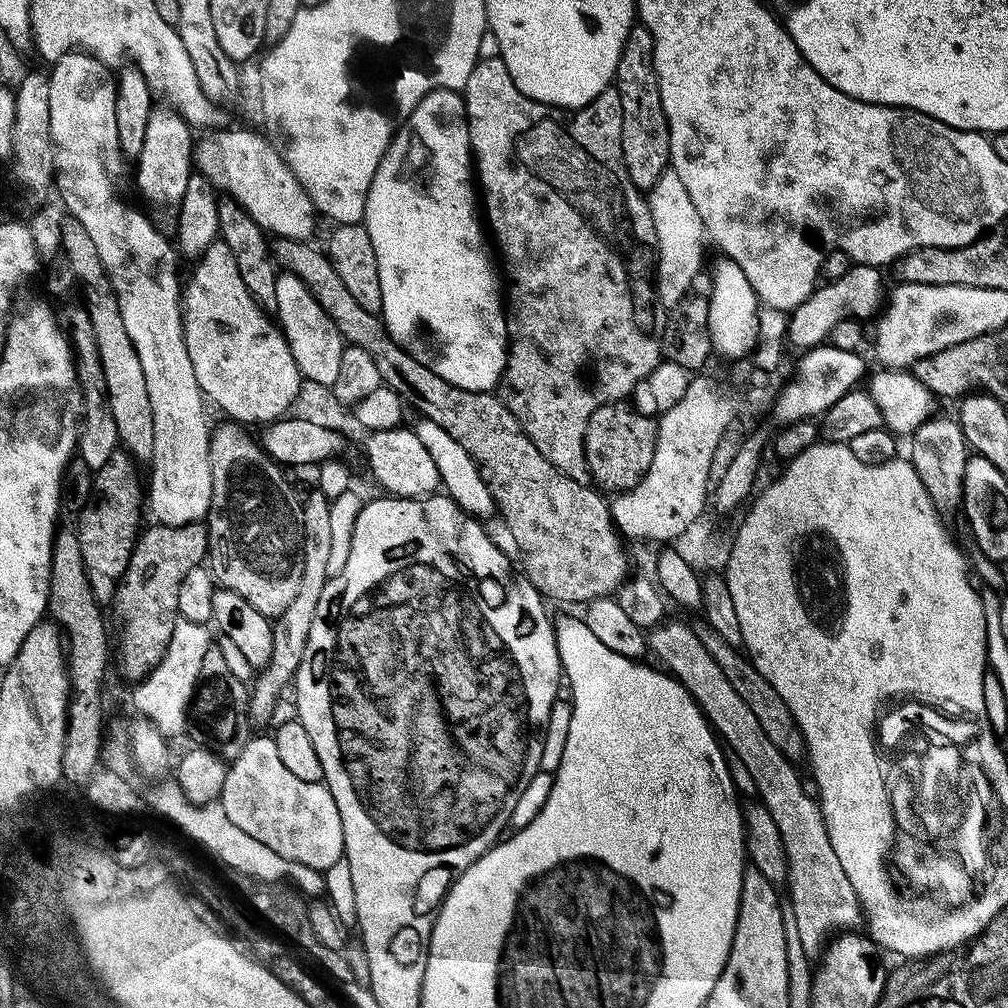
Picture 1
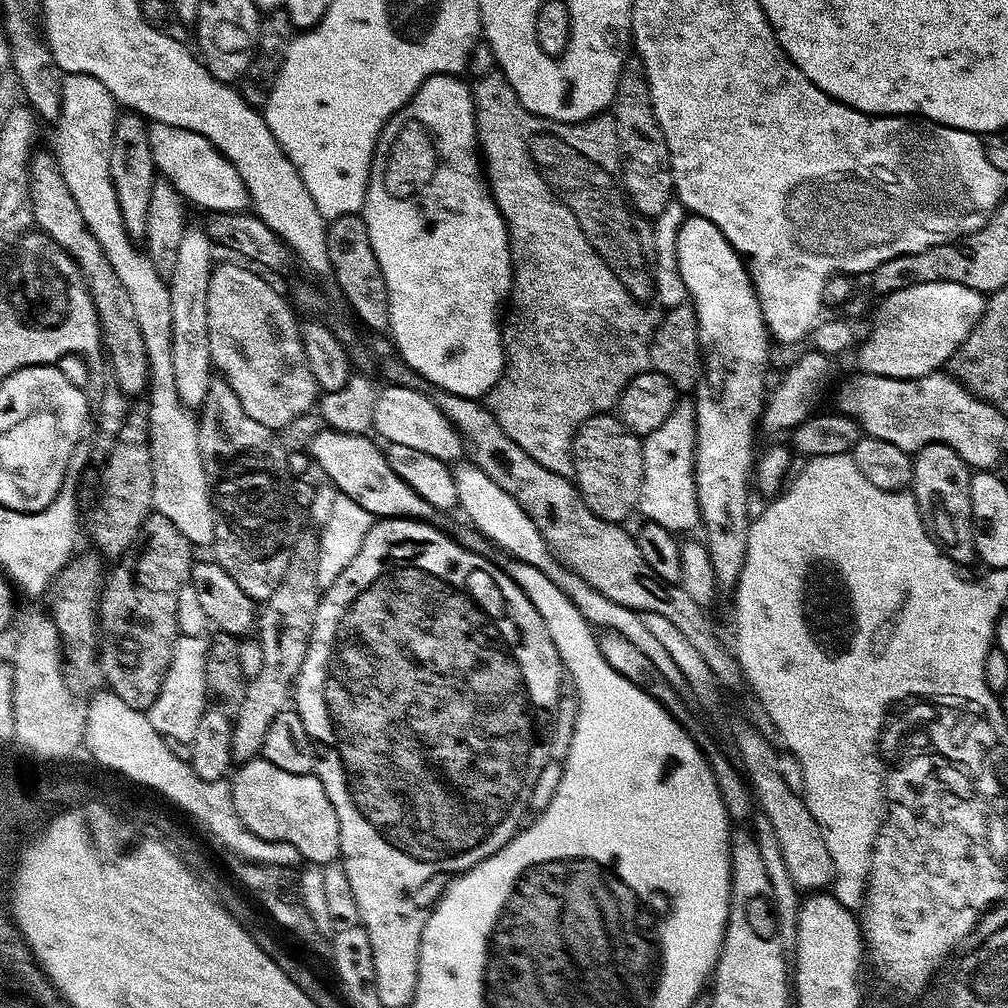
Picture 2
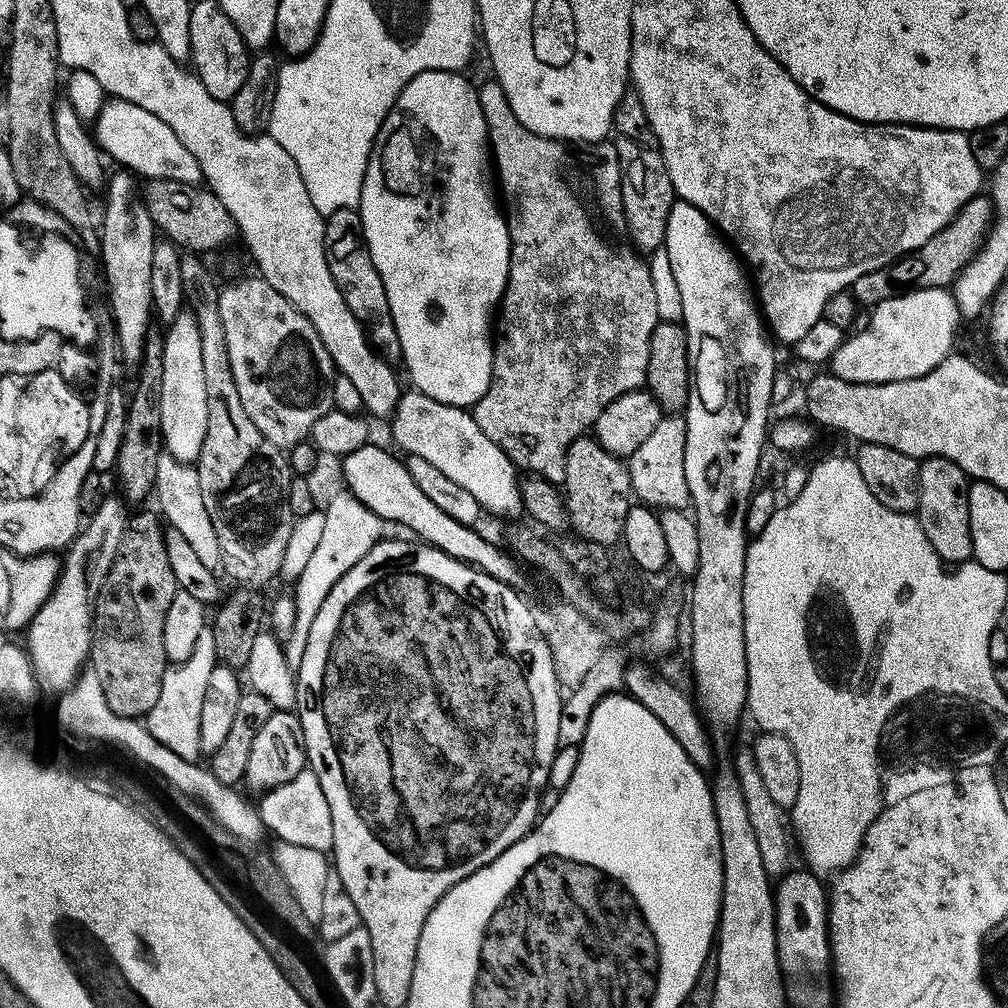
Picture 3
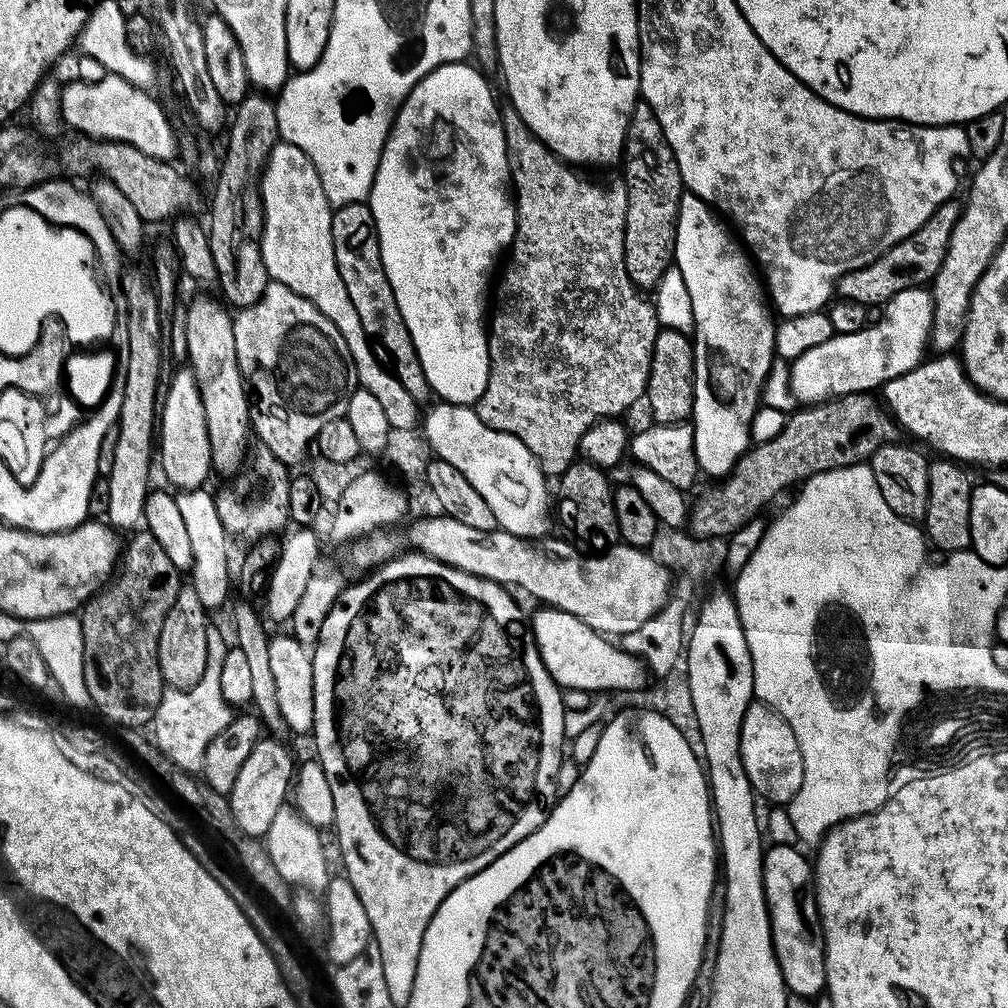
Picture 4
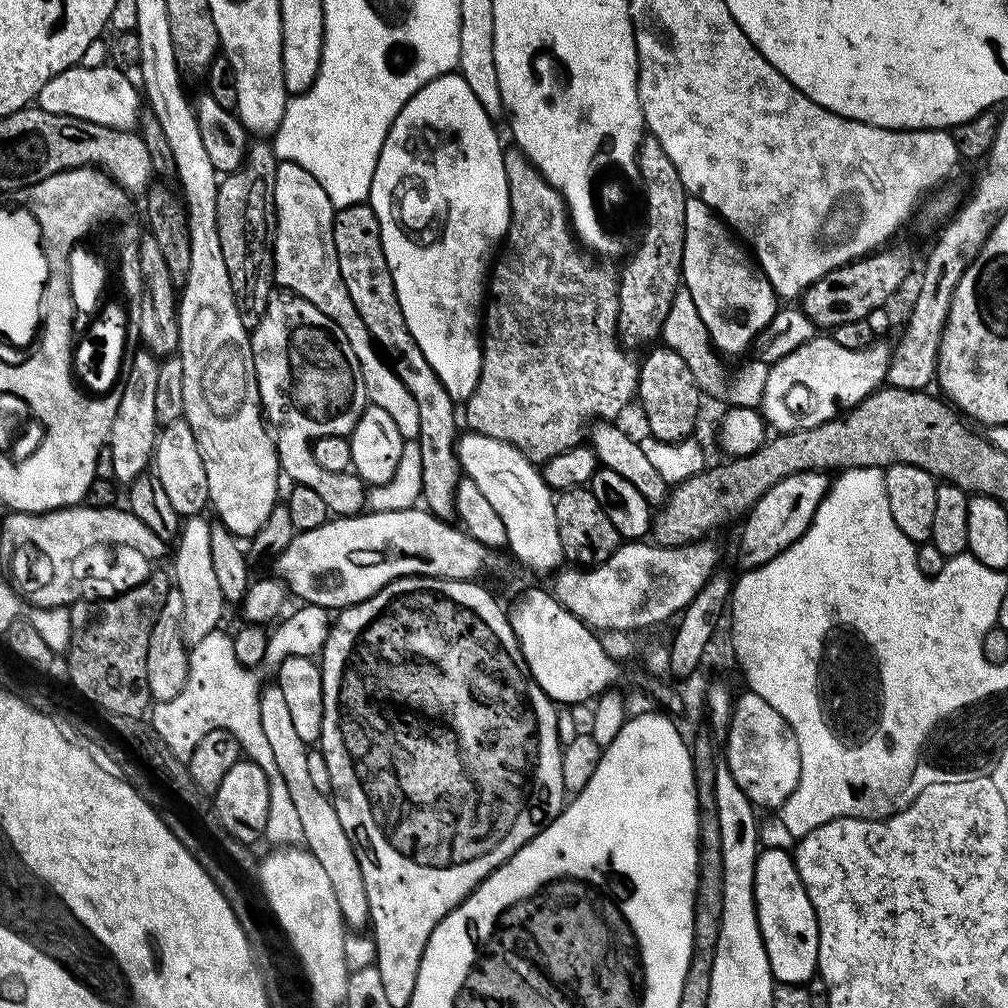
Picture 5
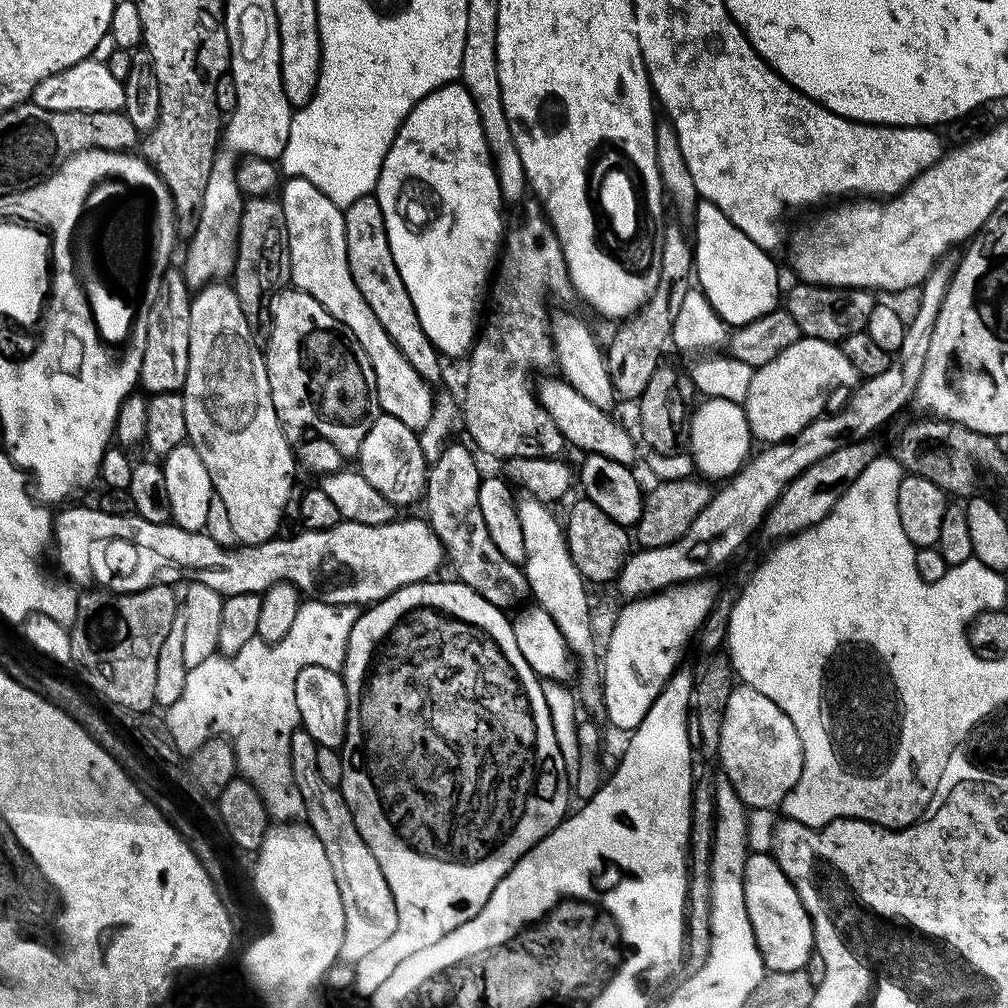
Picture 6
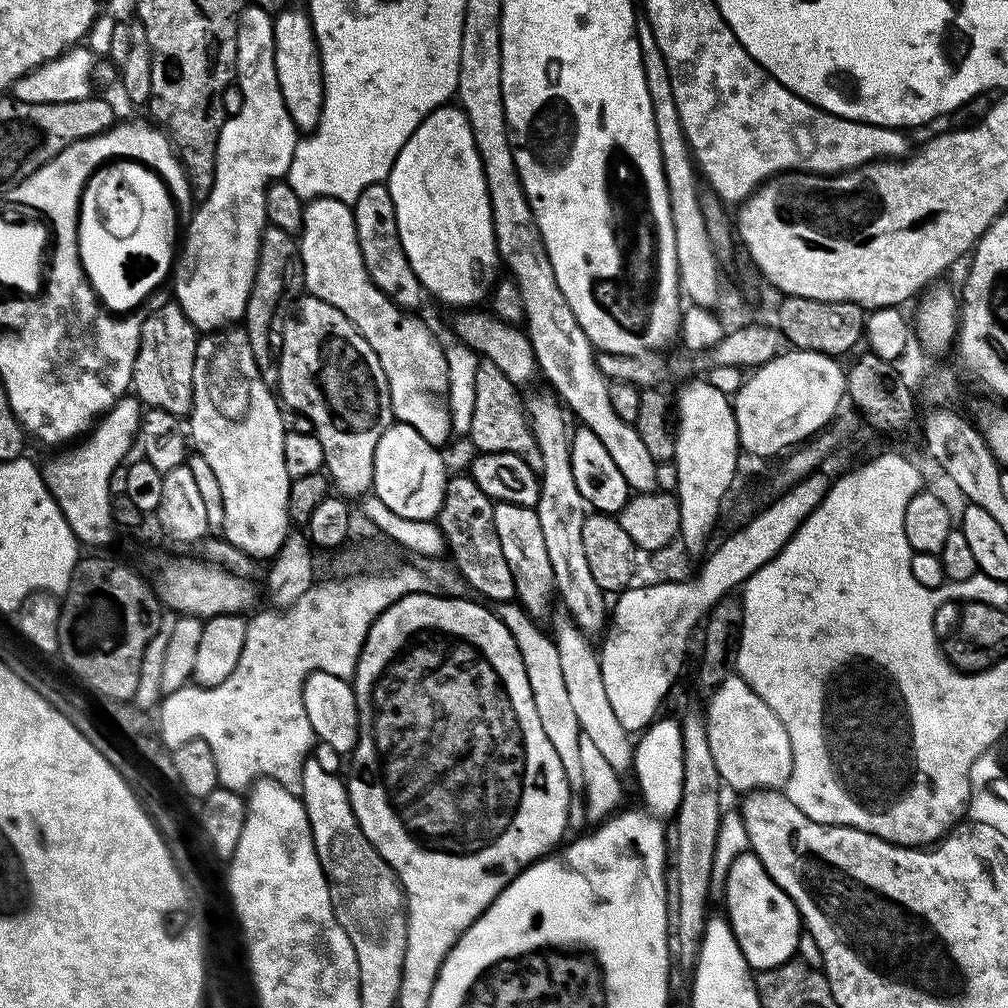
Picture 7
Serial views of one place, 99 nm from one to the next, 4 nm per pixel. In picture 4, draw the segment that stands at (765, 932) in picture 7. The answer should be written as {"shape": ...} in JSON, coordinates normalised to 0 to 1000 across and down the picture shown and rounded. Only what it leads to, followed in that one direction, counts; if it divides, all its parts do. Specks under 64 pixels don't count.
{"shape":[[[770,837],[758,846],[758,886],[762,896],[762,910],[766,920],[766,941],[770,943],[770,953],[778,971],[779,981],[787,989],[803,988],[809,990],[818,983],[817,974],[817,935],[813,919],[813,906],[810,900],[808,884],[808,861],[793,845],[793,840],[785,841],[782,837]]]}

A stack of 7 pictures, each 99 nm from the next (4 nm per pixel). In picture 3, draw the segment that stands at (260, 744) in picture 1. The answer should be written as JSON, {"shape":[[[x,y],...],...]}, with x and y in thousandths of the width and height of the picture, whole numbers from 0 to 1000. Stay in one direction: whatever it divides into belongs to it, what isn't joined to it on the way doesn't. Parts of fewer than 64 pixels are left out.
{"shape":[[[308,764],[295,768],[291,774],[275,782],[261,787],[256,805],[262,813],[262,820],[275,830],[275,834],[304,839],[308,843],[324,846],[331,835],[331,815],[327,815],[327,799],[323,796],[323,788],[319,788],[319,780],[315,772]]]}

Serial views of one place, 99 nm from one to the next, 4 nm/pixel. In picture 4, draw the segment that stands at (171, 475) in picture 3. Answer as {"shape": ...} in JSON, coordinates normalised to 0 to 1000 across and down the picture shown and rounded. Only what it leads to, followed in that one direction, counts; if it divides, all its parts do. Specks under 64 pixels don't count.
{"shape":[[[201,483],[188,484],[175,492],[177,507],[181,510],[185,527],[188,533],[188,580],[196,589],[196,594],[203,605],[218,603],[226,591],[226,527],[221,524],[220,515],[216,514],[213,496],[209,487],[202,488]]]}

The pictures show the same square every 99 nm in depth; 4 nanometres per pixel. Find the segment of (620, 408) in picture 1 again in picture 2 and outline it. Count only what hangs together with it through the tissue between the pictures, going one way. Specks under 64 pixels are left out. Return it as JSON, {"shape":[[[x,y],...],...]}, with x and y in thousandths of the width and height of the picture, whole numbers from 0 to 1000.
{"shape":[[[614,412],[581,415],[567,436],[567,457],[570,482],[593,514],[618,521],[619,515],[632,507],[639,477],[639,438],[616,421]]]}

